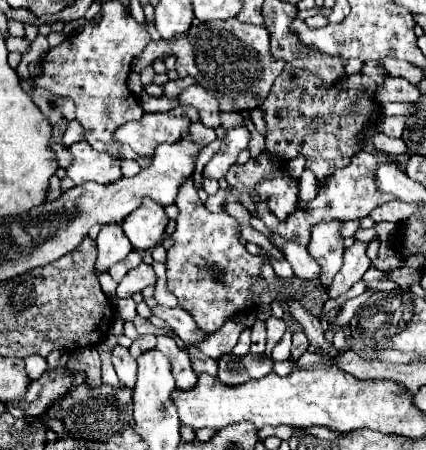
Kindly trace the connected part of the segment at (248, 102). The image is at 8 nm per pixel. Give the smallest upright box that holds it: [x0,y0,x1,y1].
[132,17,284,113]

